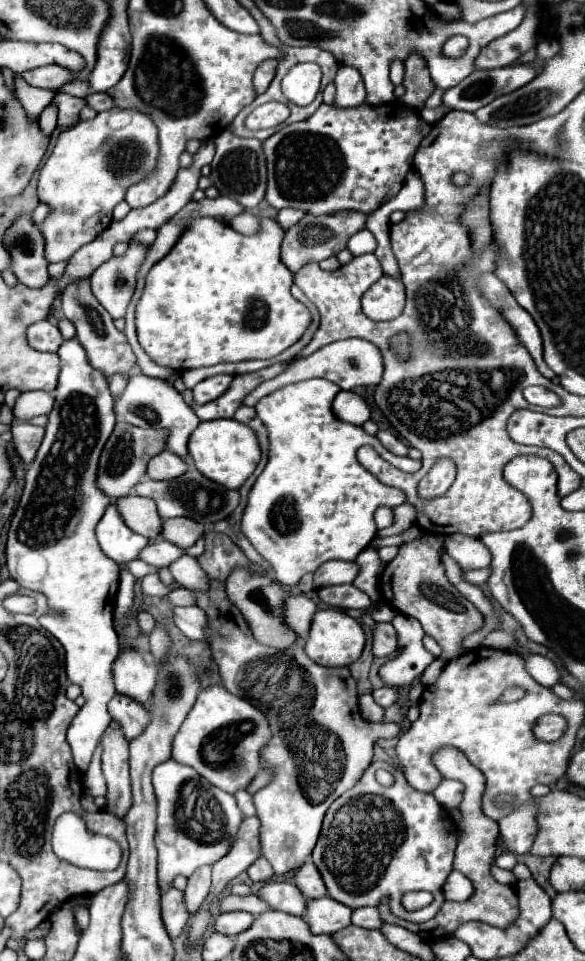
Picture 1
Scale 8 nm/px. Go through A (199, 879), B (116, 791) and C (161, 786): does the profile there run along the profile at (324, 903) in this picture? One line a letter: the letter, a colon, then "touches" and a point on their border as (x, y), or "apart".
A: apart
B: apart
C: apart

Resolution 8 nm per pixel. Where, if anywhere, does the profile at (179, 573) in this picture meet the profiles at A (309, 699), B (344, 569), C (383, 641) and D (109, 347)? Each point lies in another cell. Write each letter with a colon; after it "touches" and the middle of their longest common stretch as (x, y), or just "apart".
A: touches (203, 592)
B: apart
C: apart
D: apart

